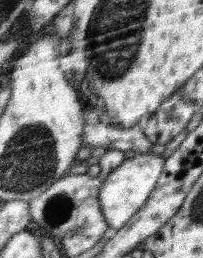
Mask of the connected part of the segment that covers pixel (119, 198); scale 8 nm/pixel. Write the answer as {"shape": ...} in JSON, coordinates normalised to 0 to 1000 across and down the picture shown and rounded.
{"shape":[[[670,593],[650,612],[606,620],[606,632],[527,682],[498,713],[488,779],[507,833],[552,895],[635,864],[660,826],[714,802],[719,779],[739,771],[773,725],[778,686],[813,659],[813,624],[818,616],[783,597]]]}

